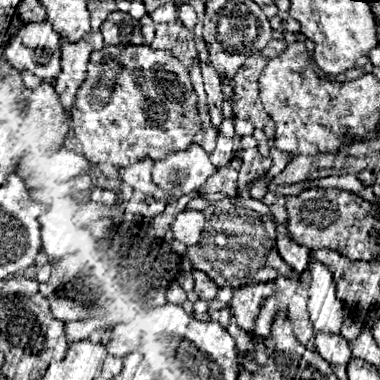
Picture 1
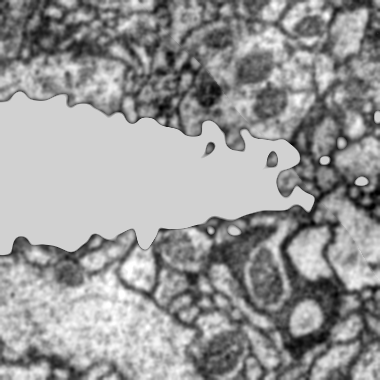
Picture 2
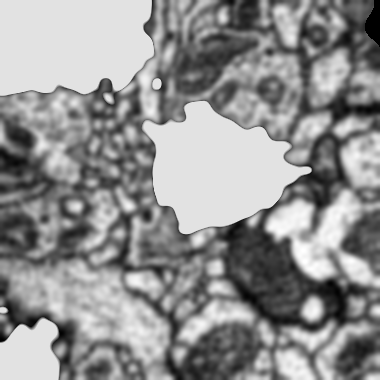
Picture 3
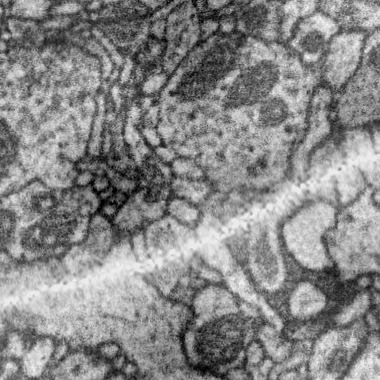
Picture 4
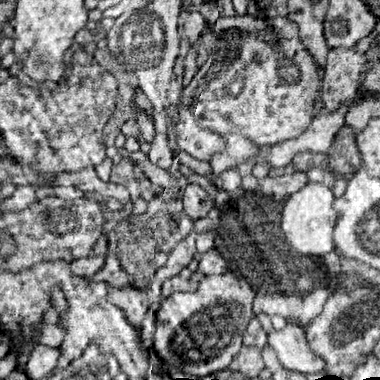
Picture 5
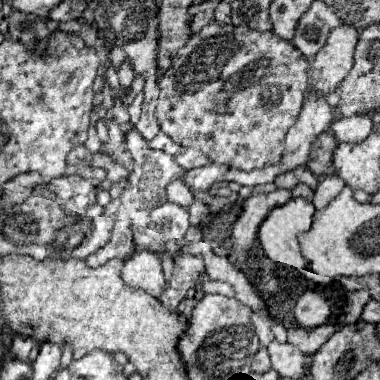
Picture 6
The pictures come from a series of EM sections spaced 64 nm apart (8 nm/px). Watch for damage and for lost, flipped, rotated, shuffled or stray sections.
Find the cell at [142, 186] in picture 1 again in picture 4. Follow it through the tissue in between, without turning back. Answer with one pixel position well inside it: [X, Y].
[185, 168]

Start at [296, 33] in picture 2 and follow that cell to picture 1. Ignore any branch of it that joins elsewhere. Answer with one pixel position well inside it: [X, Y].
[35, 47]

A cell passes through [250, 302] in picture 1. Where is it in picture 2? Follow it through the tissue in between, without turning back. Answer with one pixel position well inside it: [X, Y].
[139, 271]

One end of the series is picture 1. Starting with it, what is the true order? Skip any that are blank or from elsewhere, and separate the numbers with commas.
1, 5, 3, 6, 4, 2

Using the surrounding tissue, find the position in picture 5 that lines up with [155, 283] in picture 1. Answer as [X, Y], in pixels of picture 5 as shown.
[232, 255]

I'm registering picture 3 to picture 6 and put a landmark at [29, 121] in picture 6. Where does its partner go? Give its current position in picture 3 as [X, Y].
[30, 121]

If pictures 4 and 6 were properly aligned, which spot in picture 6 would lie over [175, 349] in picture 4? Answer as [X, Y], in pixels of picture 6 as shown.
[179, 359]

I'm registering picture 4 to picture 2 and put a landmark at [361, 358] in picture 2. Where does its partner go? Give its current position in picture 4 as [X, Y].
[360, 343]

